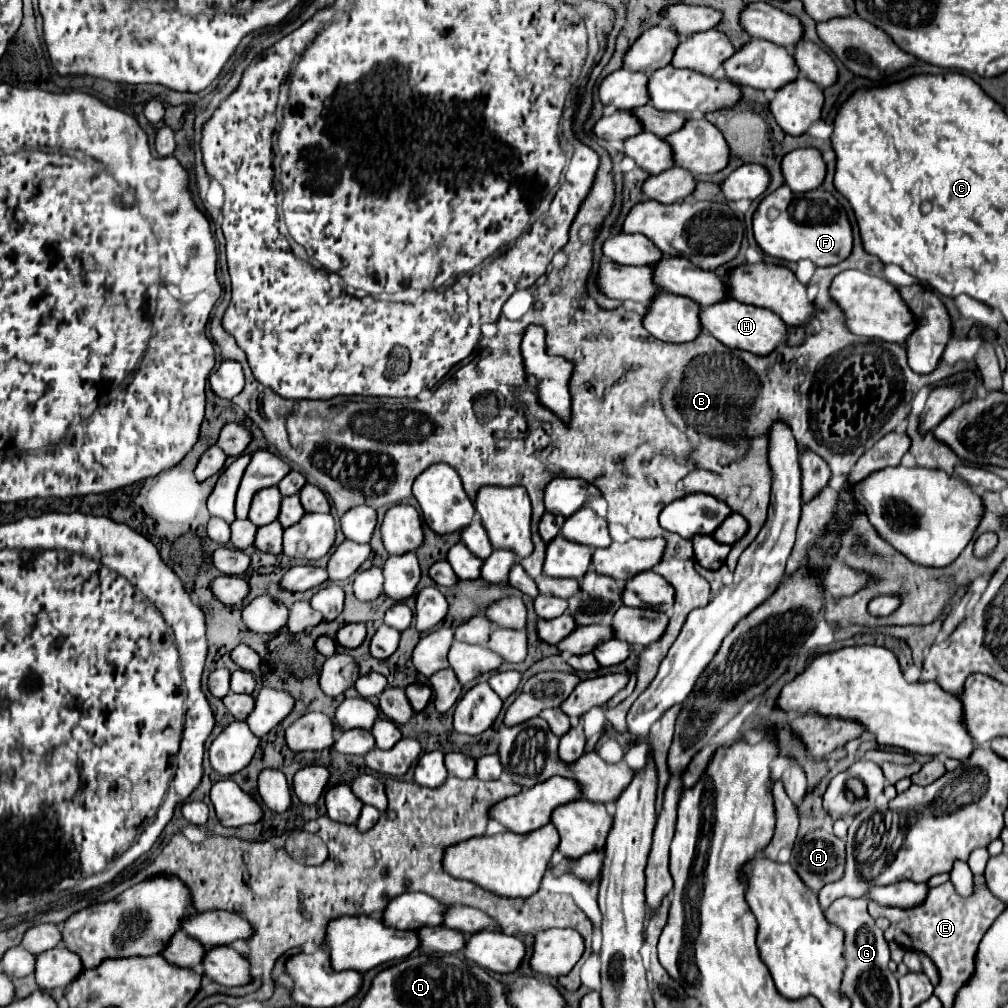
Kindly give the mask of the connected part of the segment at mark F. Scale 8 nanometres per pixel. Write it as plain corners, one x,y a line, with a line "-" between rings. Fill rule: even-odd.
780,186
758,204
752,216
752,228
758,246
768,256
786,262
798,262
802,258
808,258
816,266
832,266
842,262
852,250
852,228
846,210
836,202
830,192
820,188
804,194
794,194
788,186
-
772,206
780,210
778,218
774,220
770,220
766,214

